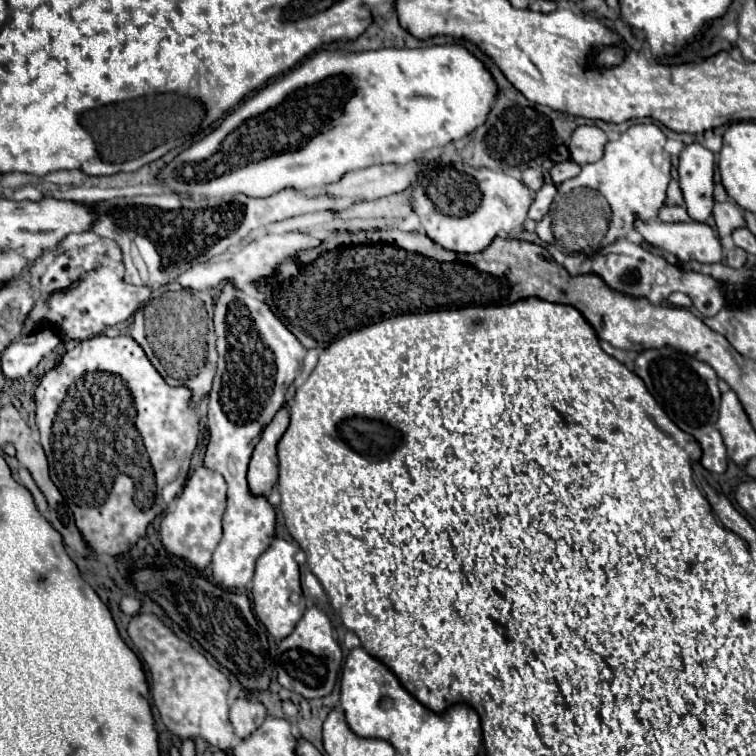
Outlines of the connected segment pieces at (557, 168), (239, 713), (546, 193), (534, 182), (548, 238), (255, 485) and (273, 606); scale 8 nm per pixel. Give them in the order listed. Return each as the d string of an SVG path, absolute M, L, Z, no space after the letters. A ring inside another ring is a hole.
M573 161L555 163L553 169L551 169L551 179L553 179L555 185L561 185L563 181L567 181L567 179L579 175L579 171L581 171L581 167L579 167L577 163L573 163Z
M239 697L231 705L229 717L231 717L231 723L235 727L235 735L245 739L263 723L263 719L267 717L267 711L265 711L263 703Z
M545 183L545 185L535 193L535 199L533 199L531 209L529 209L529 219L541 221L541 219L547 215L555 193L557 193L557 187L555 187L553 183Z
M525 169L523 171L523 175L521 175L521 181L535 193L541 185L543 185L543 173L541 171L537 171L537 169Z
M551 217L543 219L543 221L537 225L537 235L539 235L539 239L545 241L545 243L555 243L553 229L551 229Z
M281 407L273 421L263 429L263 435L253 451L251 463L249 463L249 491L253 495L269 497L273 485L277 483L277 443L283 437L285 429L289 425L289 413L287 407Z
M275 539L271 543L271 547L257 559L257 567L255 567L253 589L251 589L251 593L253 593L253 607L255 607L255 613L257 613L259 621L277 639L287 637L295 629L295 623L301 619L301 615L305 611L303 597L301 597L299 603L291 601L293 593L301 595L299 565L295 563L295 553L297 551L299 551L299 547L295 543L289 543L285 539Z

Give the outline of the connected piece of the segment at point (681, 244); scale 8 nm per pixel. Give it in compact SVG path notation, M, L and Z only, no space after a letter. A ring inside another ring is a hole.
M635 219L635 231L641 233L649 245L673 253L679 261L695 259L699 263L719 263L723 255L717 233L705 223L643 223Z

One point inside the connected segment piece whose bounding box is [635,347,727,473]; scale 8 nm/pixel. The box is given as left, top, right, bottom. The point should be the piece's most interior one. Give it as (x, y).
(686, 388)

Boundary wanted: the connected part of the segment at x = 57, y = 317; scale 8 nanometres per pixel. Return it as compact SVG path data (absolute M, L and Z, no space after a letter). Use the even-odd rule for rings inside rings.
M101 241L55 257L39 279L39 297L29 311L25 325L29 327L33 323L33 327L39 327L47 321L57 327L65 339L83 341L91 335L99 335L105 327L127 321L149 299L151 289L125 283L123 273L121 249L107 247Z

